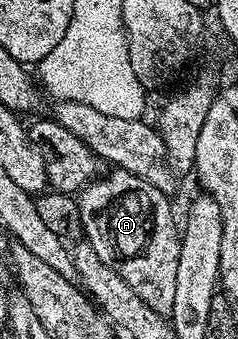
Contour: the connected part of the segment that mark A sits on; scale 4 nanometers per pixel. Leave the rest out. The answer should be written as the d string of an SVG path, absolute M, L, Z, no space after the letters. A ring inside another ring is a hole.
M116 168L108 177L97 178L79 193L83 239L94 246L94 254L126 280L126 286L156 312L171 313L174 285L178 278L180 232L172 217L169 197L125 168Z

